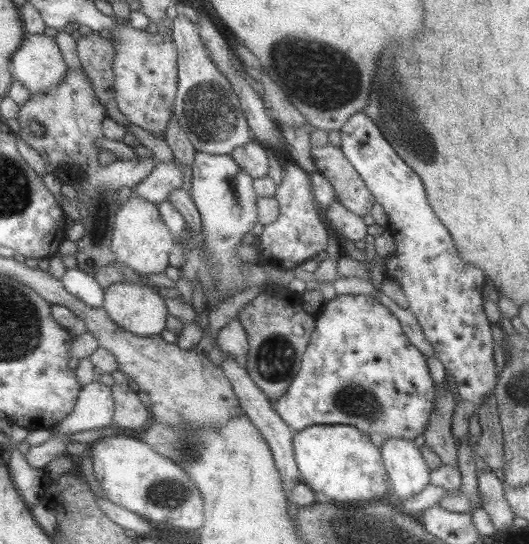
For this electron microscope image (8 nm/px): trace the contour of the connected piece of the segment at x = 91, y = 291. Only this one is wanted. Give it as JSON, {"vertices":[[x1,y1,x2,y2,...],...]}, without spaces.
{"vertices":[[68,268,61,277,61,286,73,298,79,299,86,306,99,308,103,302,103,288,94,281,92,275,78,268]]}

